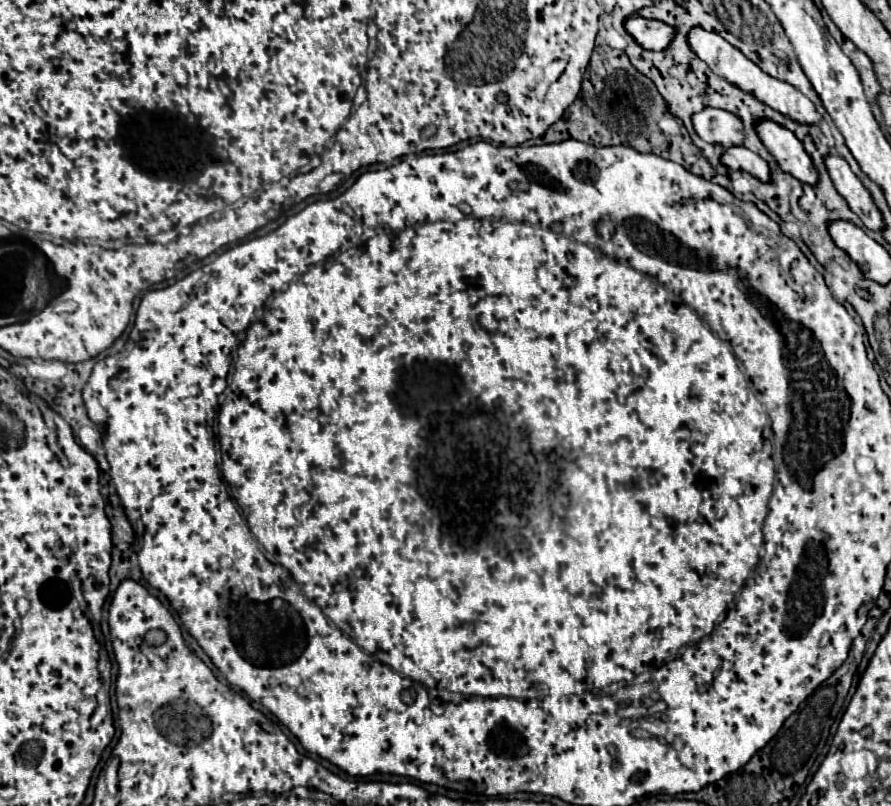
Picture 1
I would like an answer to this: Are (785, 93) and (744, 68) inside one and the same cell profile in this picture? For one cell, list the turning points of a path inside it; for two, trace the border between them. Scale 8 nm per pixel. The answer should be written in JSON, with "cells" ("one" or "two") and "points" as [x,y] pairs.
{"cells":"one","points":[[764,87]]}

